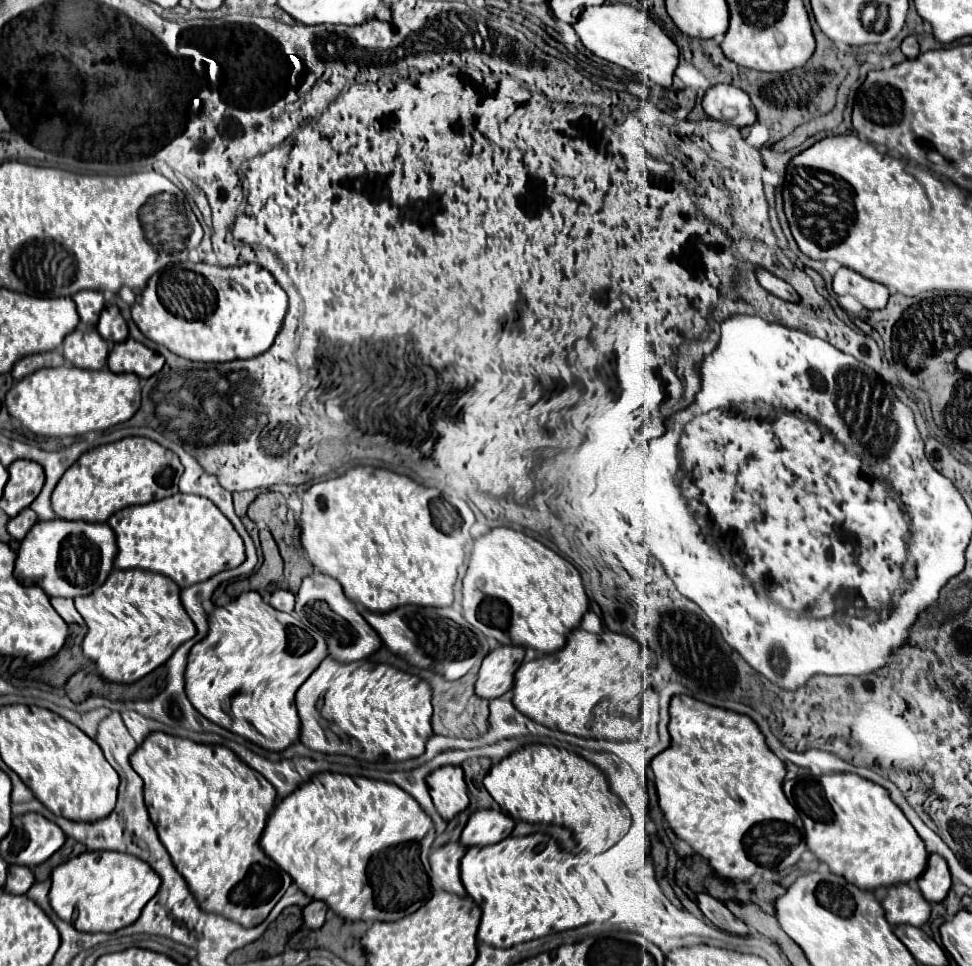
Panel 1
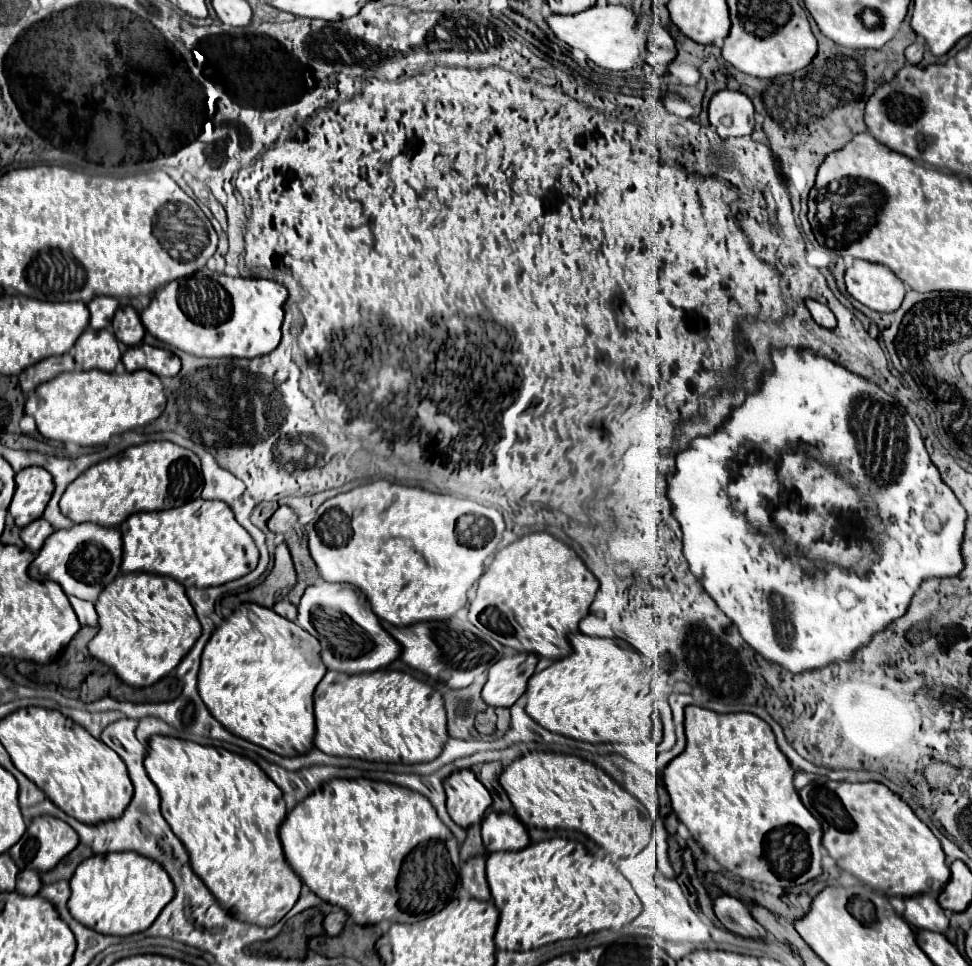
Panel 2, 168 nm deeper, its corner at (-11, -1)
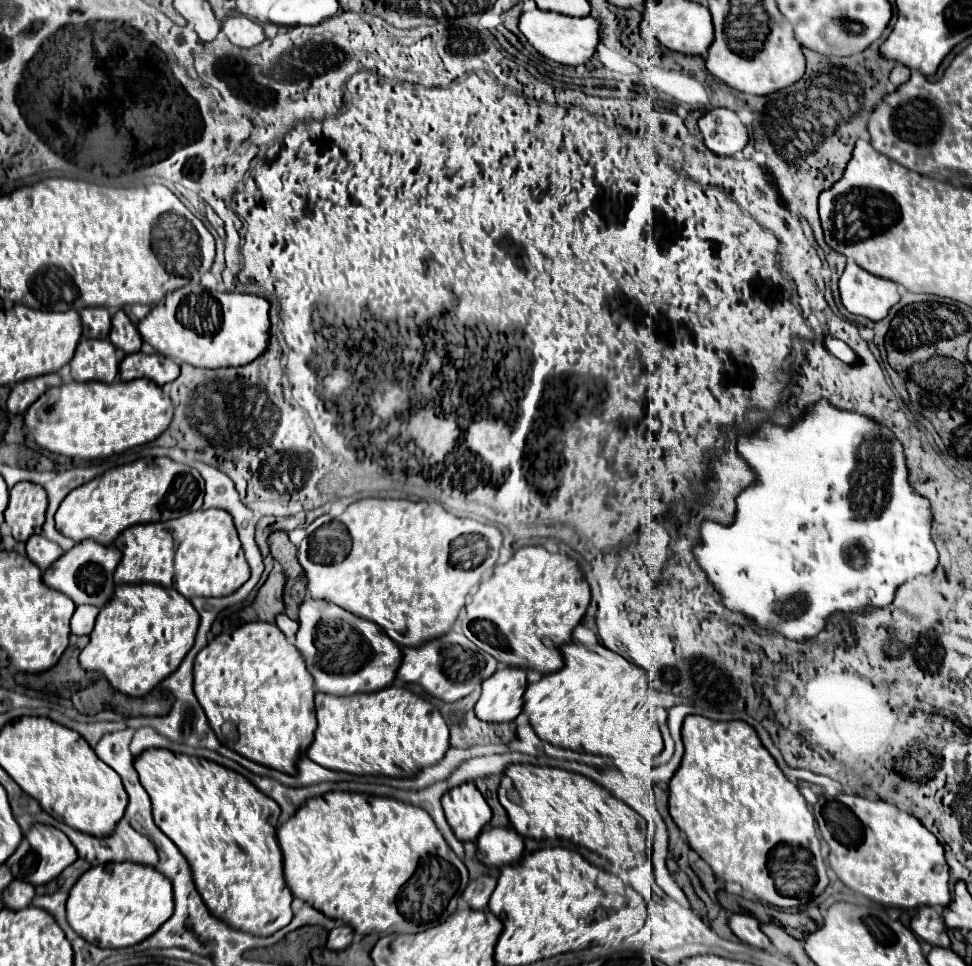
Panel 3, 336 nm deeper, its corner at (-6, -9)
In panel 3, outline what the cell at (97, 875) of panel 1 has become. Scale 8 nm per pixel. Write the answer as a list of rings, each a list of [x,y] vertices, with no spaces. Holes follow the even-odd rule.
[[[117,862],[85,872],[69,892],[67,920],[71,928],[101,948],[135,946],[159,930],[173,914],[171,882],[151,866]]]

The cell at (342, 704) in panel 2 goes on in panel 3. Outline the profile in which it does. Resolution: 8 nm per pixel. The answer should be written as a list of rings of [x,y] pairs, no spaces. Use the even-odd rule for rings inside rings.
[[[389,686],[375,694],[351,694],[351,696],[331,696],[315,694],[317,710],[317,732],[315,740],[307,750],[307,756],[329,770],[349,772],[349,774],[381,774],[391,778],[415,776],[421,768],[437,764],[449,748],[449,728],[441,712],[427,700],[419,698],[407,688]]]

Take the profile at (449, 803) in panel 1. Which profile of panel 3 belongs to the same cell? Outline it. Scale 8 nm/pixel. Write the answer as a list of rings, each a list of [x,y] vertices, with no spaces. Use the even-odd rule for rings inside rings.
[[[473,782],[449,790],[441,804],[453,834],[461,842],[475,842],[483,826],[491,820],[491,808],[485,804],[485,798]]]

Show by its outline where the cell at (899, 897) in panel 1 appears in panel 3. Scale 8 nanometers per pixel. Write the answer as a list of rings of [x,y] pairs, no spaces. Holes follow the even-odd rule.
[[[923,906],[917,910],[917,914],[911,918],[911,930],[931,946],[949,948],[951,944],[943,916],[931,906]]]

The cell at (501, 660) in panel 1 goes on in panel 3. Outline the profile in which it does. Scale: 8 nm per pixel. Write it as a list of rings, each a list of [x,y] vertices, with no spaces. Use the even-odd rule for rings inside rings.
[[[501,668],[481,686],[475,714],[483,722],[513,722],[523,708],[523,692],[527,688],[527,670]]]

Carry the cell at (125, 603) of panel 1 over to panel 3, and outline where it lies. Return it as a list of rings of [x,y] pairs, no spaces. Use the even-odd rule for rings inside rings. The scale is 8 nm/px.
[[[157,584],[117,586],[113,598],[101,608],[79,662],[85,670],[103,674],[115,690],[141,698],[179,668],[185,654],[193,648],[197,626],[197,610],[177,590]]]

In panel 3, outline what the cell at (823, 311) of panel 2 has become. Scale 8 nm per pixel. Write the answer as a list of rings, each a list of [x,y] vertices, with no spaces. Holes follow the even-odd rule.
[[[827,336],[827,338],[825,338],[825,346],[827,346],[829,352],[831,352],[833,356],[837,356],[841,362],[845,362],[845,364],[857,364],[855,352],[853,352],[845,342],[837,340],[835,336]]]

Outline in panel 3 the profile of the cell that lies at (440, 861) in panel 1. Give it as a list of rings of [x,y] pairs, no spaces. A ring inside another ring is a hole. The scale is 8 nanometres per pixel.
[[[479,876],[477,880],[469,882],[469,886],[465,888],[463,892],[463,900],[469,904],[469,908],[473,910],[485,910],[487,908],[487,902],[489,902],[489,896],[495,888],[495,878],[491,876]]]

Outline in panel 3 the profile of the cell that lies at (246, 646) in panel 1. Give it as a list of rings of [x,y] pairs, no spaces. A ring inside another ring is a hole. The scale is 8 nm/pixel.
[[[253,622],[243,624],[231,634],[221,634],[211,640],[195,658],[193,668],[193,688],[199,704],[203,706],[211,728],[215,730],[219,742],[237,754],[261,764],[285,772],[289,776],[297,774],[297,760],[307,752],[313,742],[317,728],[315,706],[313,706],[313,678],[305,668],[303,656],[297,648],[287,642],[285,634],[275,624]]]

